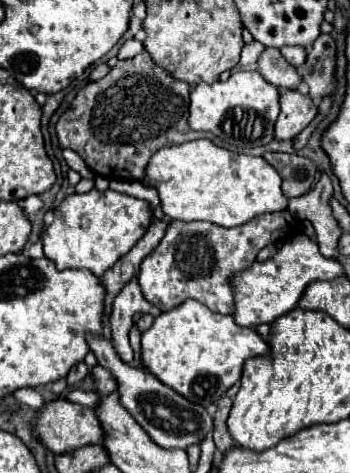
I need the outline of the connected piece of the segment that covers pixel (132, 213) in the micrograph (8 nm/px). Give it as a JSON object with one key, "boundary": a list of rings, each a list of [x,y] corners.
{"boundary":[[[90,190],[86,194],[72,194],[54,208],[54,220],[44,230],[44,256],[52,260],[60,270],[86,268],[94,276],[102,276],[116,260],[132,250],[132,246],[148,230],[150,222],[152,212],[144,200],[114,190]]]}

